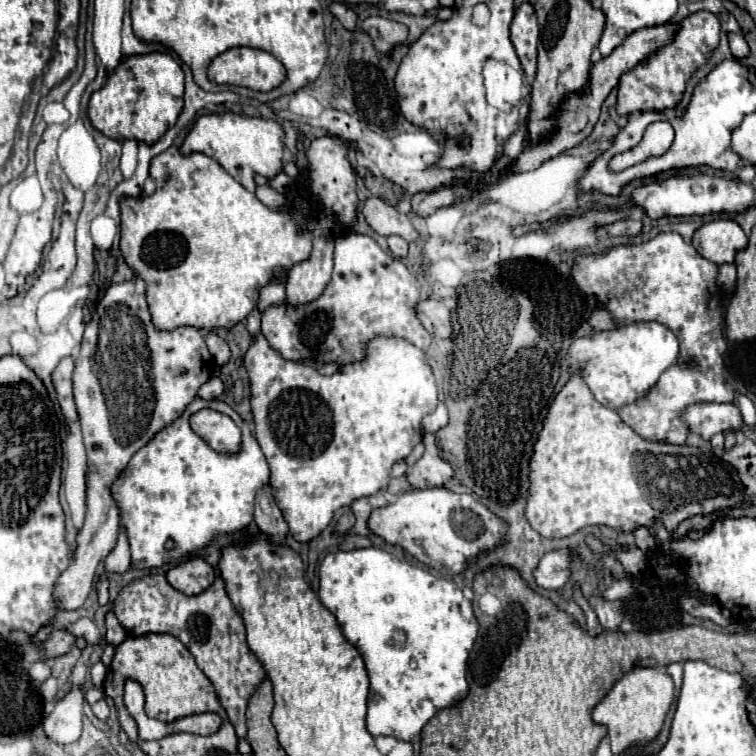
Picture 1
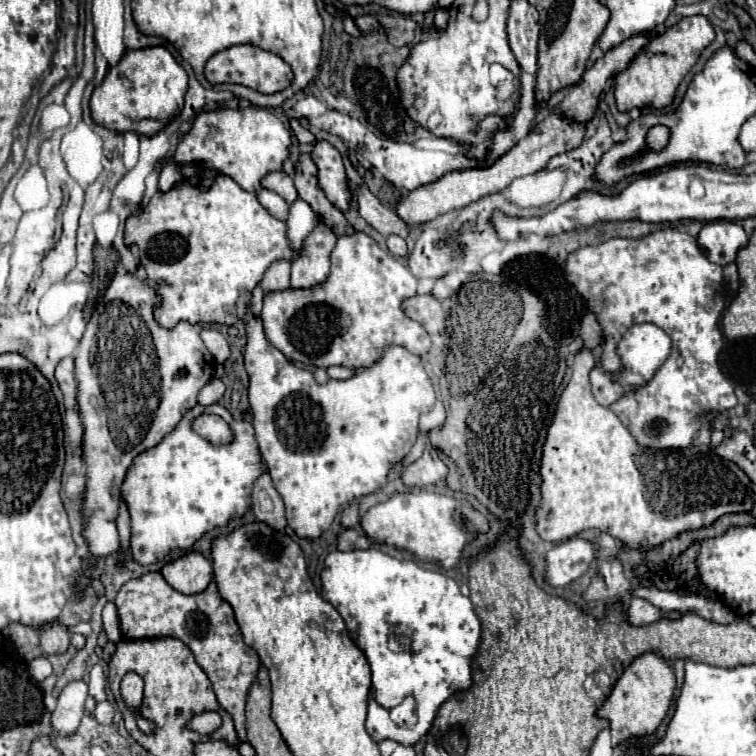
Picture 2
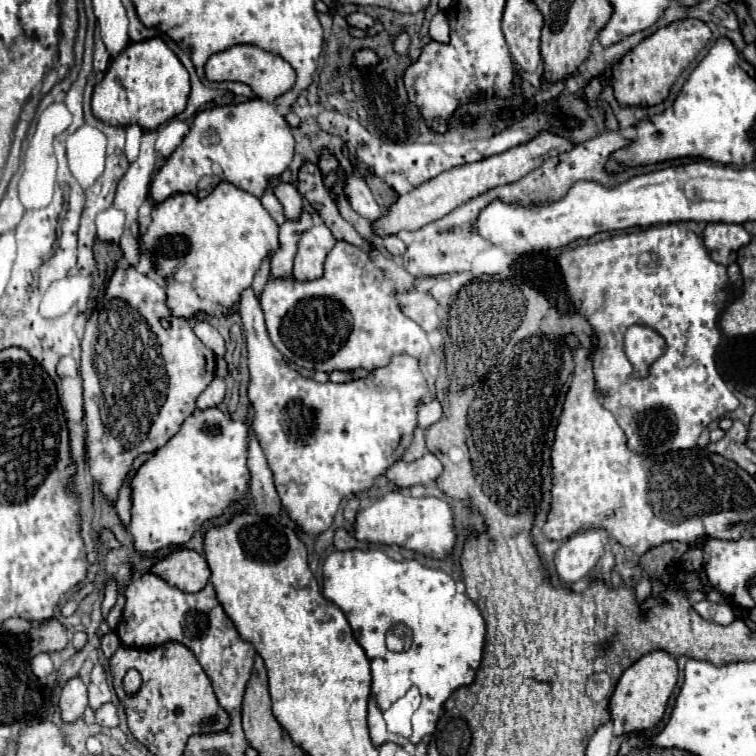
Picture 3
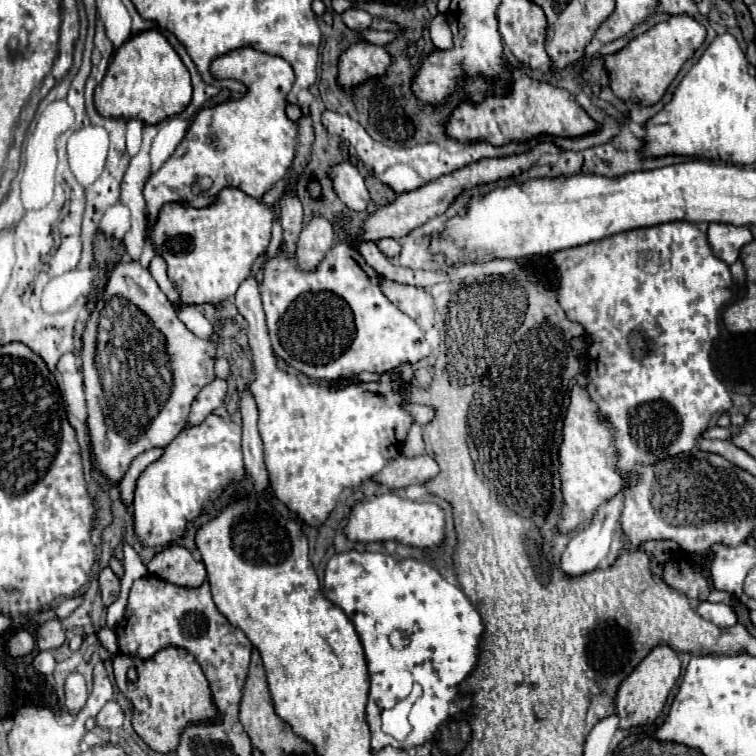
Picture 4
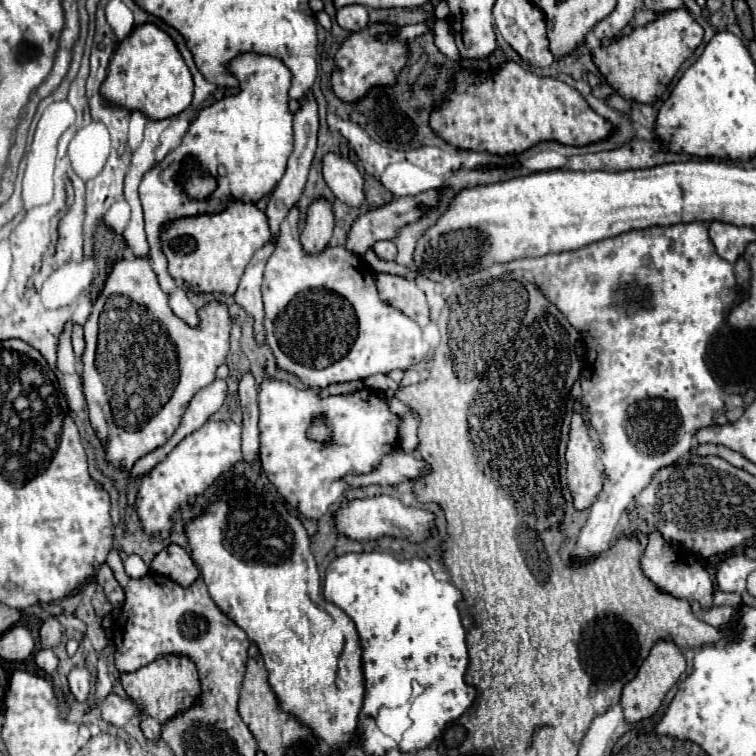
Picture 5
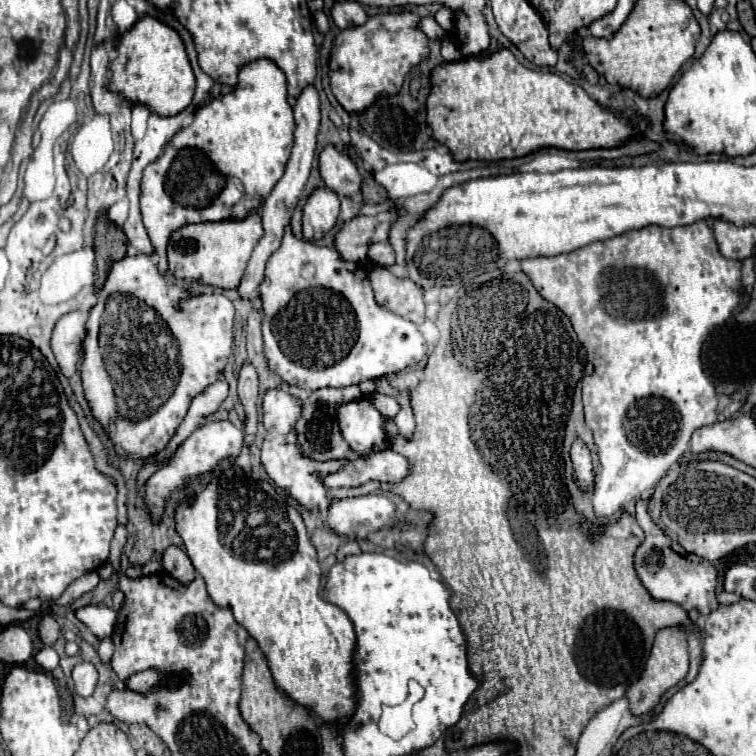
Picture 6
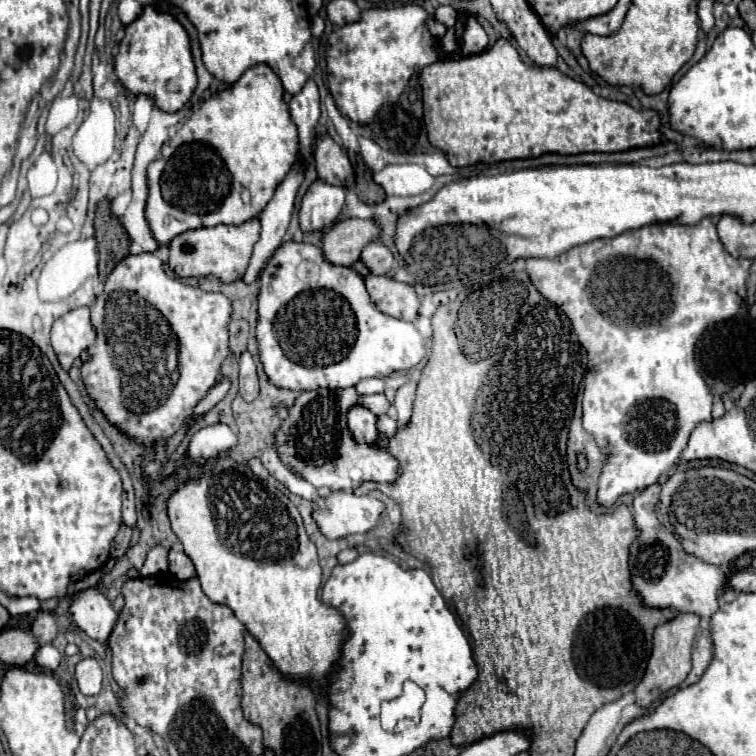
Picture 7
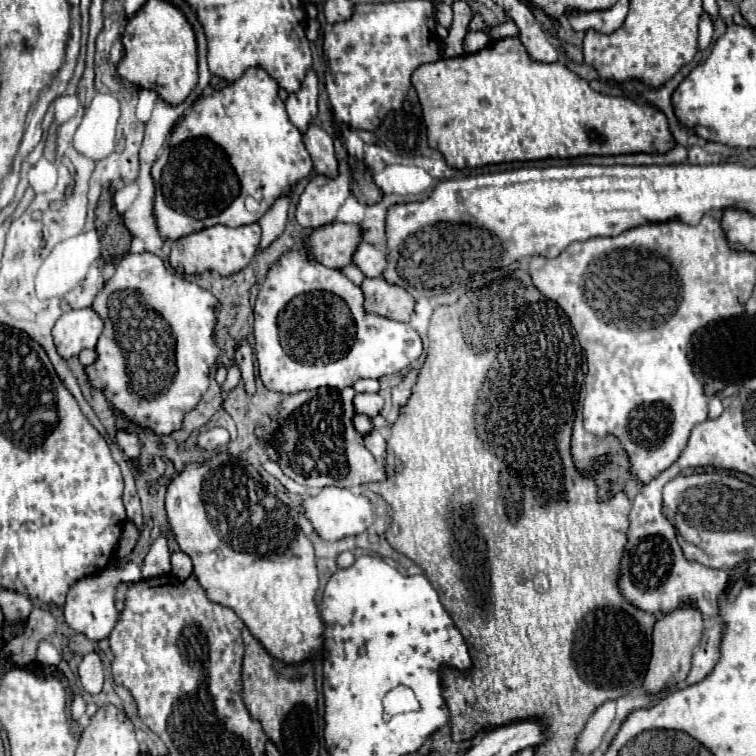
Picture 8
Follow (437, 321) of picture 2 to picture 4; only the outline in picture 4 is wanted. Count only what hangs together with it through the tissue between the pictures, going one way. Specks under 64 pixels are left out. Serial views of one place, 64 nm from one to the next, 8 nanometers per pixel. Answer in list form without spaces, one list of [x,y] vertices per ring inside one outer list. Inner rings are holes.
[[[382,278],[382,294],[396,304],[404,314],[414,318],[416,322],[420,318],[428,318],[428,328],[434,322],[434,306],[432,306],[432,296],[420,288],[420,286],[410,286],[410,284],[400,284],[388,278]]]

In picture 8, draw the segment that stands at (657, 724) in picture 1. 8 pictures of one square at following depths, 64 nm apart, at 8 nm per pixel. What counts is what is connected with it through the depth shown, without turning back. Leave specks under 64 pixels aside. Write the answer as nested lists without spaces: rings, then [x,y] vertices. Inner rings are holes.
[[[682,604],[680,608],[660,616],[652,632],[652,658],[648,664],[644,688],[646,692],[660,692],[662,688],[672,688],[682,682],[690,672],[690,660],[694,648],[700,644],[704,632],[704,616],[694,604]]]

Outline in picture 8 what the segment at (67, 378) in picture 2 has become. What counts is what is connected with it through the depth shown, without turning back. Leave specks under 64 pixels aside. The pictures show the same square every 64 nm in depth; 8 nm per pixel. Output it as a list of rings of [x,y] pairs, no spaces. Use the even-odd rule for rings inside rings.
[[[70,310],[54,326],[54,344],[62,358],[76,356],[84,348],[94,348],[104,332],[104,320],[92,310]]]

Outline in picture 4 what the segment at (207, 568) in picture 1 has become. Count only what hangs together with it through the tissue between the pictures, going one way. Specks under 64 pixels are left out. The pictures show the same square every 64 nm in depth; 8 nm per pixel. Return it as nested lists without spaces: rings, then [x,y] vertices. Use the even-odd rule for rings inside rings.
[[[172,544],[162,552],[158,552],[150,560],[148,572],[154,576],[160,576],[170,584],[178,584],[184,588],[196,588],[206,578],[204,564],[194,560],[192,554],[178,544]]]

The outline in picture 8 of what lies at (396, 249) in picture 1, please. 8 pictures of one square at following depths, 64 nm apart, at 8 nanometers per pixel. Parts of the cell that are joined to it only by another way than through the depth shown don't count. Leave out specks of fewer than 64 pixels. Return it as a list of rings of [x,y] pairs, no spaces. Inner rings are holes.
[[[360,242],[356,252],[352,254],[352,264],[358,266],[366,278],[378,278],[384,270],[386,256],[384,256],[384,250],[378,250],[372,244]]]

